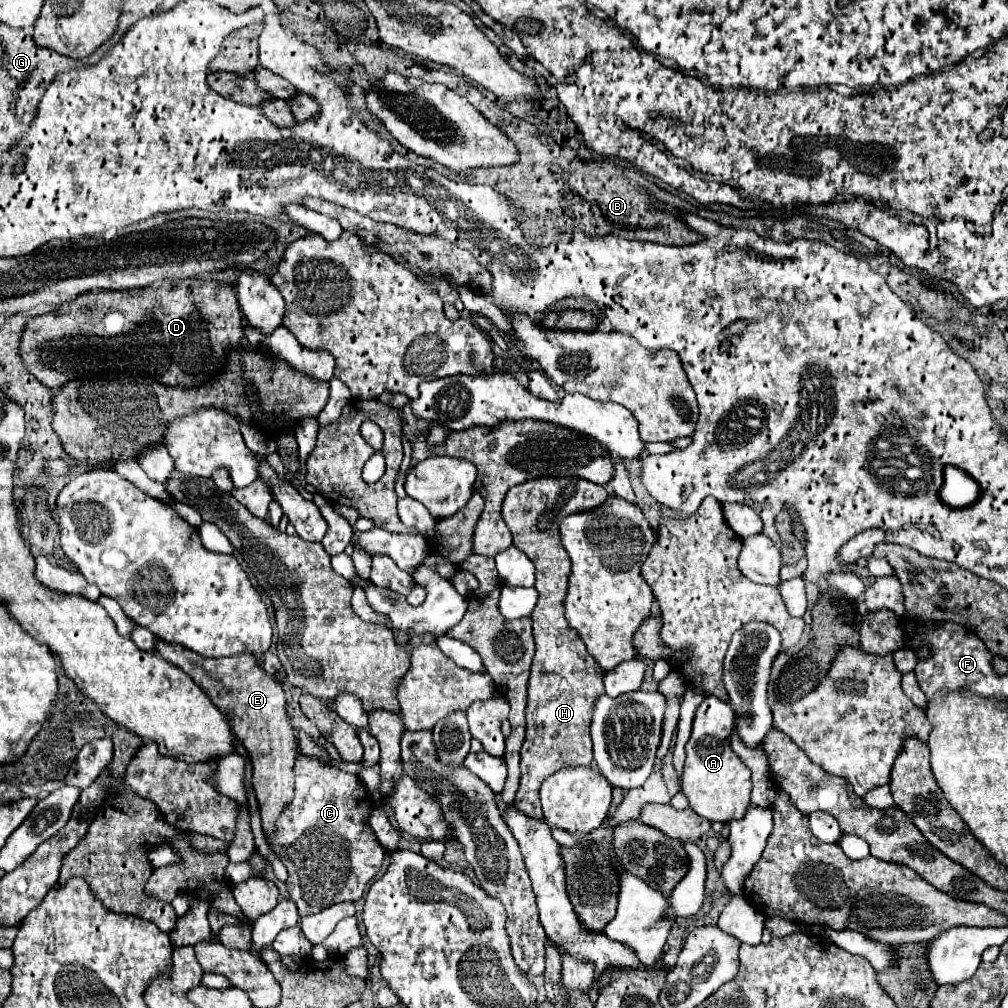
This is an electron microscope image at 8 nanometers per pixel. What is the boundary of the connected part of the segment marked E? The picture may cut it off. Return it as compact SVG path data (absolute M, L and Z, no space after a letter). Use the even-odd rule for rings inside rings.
M159 639L155 649L163 659L181 667L203 687L211 701L215 701L217 709L229 717L237 741L253 755L253 787L261 809L263 831L265 835L271 835L275 831L275 817L279 817L287 801L291 801L291 769L299 755L297 733L285 713L285 693L281 685L269 677L249 653L243 653L243 657L219 657L219 661L207 661L207 657L187 653L181 645L167 645Z

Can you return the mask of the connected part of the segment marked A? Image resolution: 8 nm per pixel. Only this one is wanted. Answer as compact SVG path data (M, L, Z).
M707 697L693 719L693 733L687 741L687 761L681 777L683 793L689 799L689 807L709 821L733 821L743 817L749 807L751 797L751 771L749 767L731 751L729 735L733 731L733 709L717 701L717 697Z

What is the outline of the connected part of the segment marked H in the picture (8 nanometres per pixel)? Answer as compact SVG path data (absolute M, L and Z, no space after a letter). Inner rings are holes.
M539 477L533 481L525 481L521 485L515 485L507 491L503 501L503 519L511 529L513 545L517 545L535 565L535 589L539 591L539 601L535 605L535 611L531 615L533 619L533 637L535 637L535 657L529 677L529 703L527 703L527 735L525 743L521 747L521 785L515 797L513 807L521 813L525 813L531 819L541 819L543 813L539 809L539 787L541 783L555 773L555 769L563 767L589 767L593 761L591 753L591 715L595 709L595 701L605 693L603 689L603 677L605 671L599 667L595 657L589 655L587 647L579 639L577 631L569 625L565 619L565 595L567 595L567 581L571 575L571 559L561 545L559 535L559 521L561 517L573 515L573 513L585 513L601 507L607 501L609 493L603 485L589 483L579 477Z

